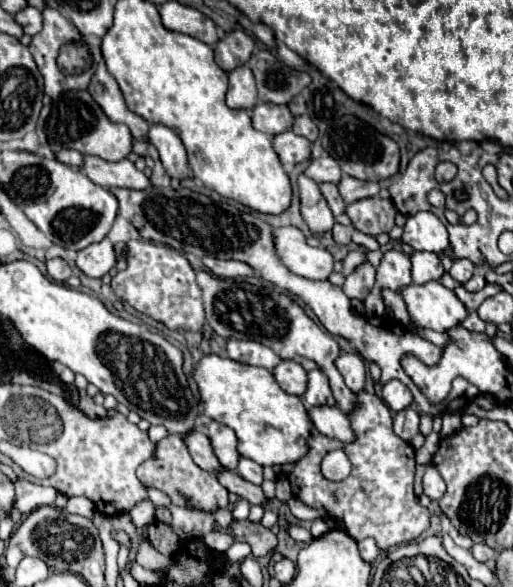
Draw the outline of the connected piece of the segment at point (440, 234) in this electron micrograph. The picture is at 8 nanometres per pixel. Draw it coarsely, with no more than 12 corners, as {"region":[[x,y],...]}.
{"region":[[432,212],[408,216],[402,242],[444,252],[446,226]]}

